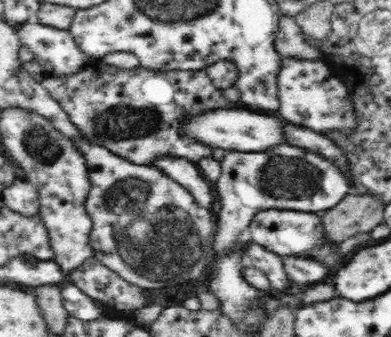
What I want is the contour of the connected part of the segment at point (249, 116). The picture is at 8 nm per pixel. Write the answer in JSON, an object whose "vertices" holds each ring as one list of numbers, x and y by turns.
{"vertices":[[219,108,219,112,207,112,207,116,195,116,195,120,187,120,187,132,191,132,191,136,195,136,196,141,211,145,213,148,222,148,226,152,263,152,273,150,274,147,286,142,285,125,281,119,263,116,257,112,247,112,247,110]]}

